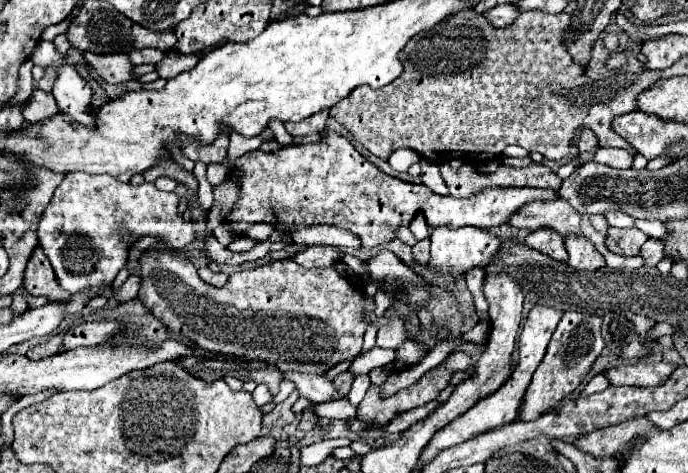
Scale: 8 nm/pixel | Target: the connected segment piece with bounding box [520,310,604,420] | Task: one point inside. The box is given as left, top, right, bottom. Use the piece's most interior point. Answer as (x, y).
(578, 340)

